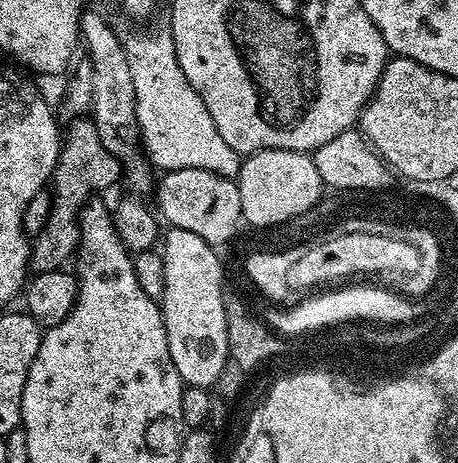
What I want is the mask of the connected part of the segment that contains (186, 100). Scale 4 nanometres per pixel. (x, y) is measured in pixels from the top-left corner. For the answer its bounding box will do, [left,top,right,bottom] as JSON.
[123,26,241,177]

